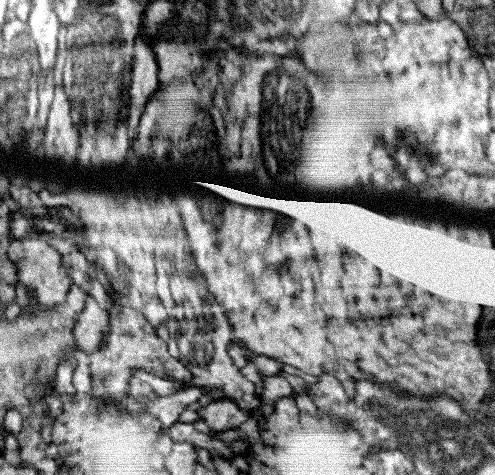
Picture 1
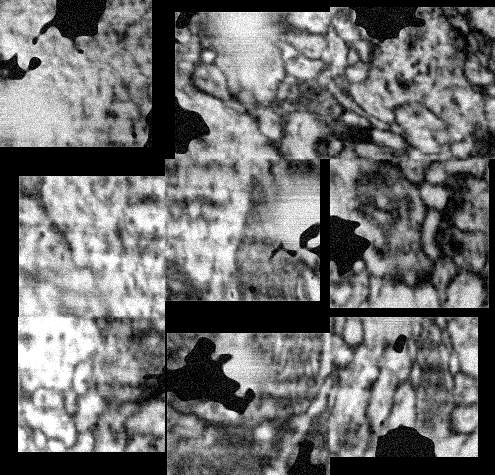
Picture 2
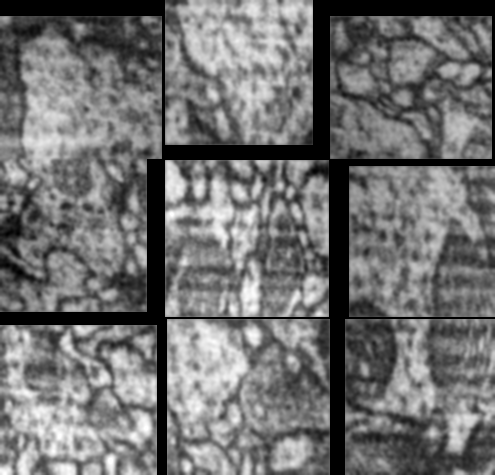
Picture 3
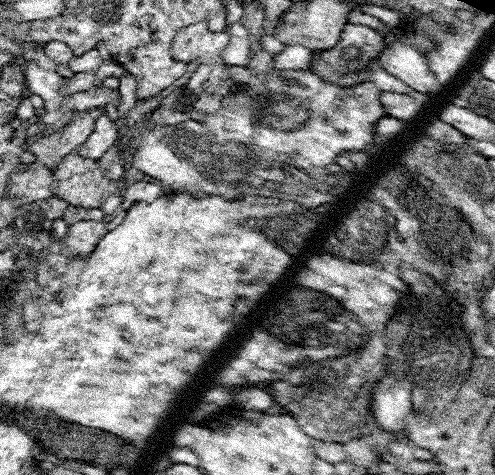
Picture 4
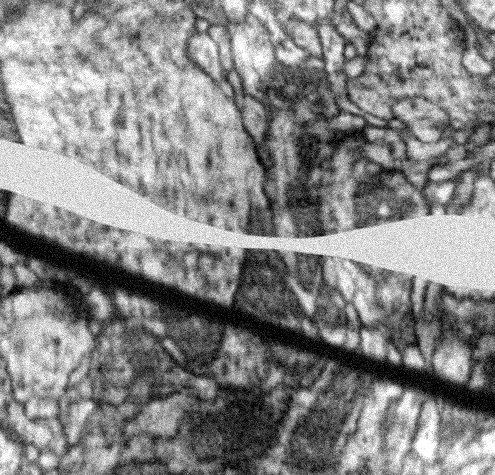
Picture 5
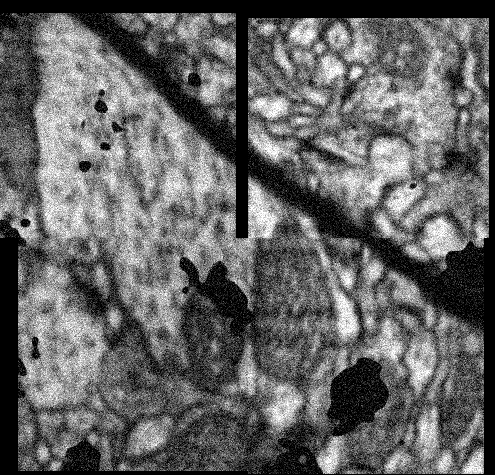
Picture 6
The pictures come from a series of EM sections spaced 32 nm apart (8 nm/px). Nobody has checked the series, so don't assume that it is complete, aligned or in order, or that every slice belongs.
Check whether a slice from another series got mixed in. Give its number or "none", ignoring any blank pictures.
none

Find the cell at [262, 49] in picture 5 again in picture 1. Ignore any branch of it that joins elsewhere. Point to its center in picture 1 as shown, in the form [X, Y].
[283, 429]

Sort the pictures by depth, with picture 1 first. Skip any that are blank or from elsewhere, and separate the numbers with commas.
1, 6, 3, 4, 2, 5

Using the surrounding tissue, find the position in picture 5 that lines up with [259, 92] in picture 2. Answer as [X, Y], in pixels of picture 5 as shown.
[248, 74]

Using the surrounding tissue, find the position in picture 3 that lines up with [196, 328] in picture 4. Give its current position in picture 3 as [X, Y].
[302, 18]

